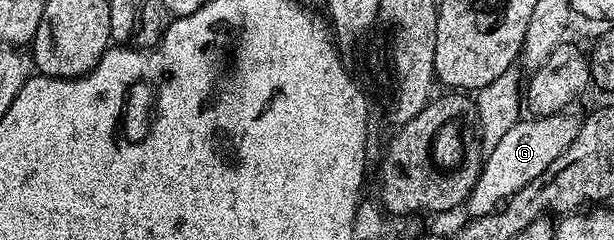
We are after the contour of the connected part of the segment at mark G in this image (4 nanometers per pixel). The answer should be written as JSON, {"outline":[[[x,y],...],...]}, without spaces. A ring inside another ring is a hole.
{"outline":[[[571,112],[553,115],[527,116],[512,126],[497,146],[486,153],[478,178],[473,185],[465,210],[470,217],[494,213],[511,195],[537,179],[570,147],[578,135],[581,120]]]}

